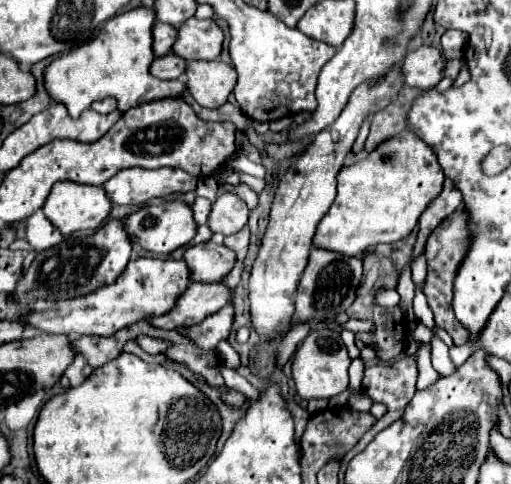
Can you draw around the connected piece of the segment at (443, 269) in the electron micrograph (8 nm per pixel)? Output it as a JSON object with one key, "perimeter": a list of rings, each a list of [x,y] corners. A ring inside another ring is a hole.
{"perimeter":[[[456,210],[452,212],[428,238],[428,244],[426,244],[426,258],[428,258],[428,276],[426,276],[426,286],[424,286],[424,294],[428,298],[428,304],[434,312],[434,322],[436,326],[444,328],[452,340],[454,340],[454,346],[460,346],[460,344],[466,344],[470,340],[470,330],[466,326],[462,326],[462,322],[456,320],[454,312],[448,312],[452,310],[452,296],[454,296],[454,278],[456,278],[456,272],[464,260],[464,256],[468,254],[468,248],[472,242],[472,234],[470,234],[470,228],[468,228],[468,212],[466,210]]]}

